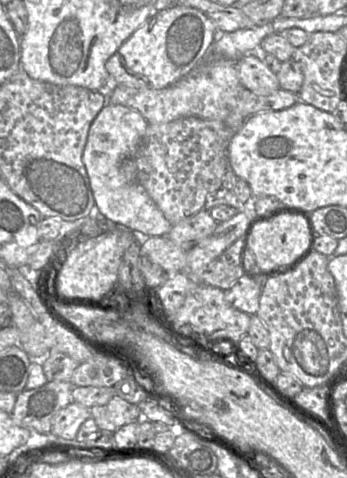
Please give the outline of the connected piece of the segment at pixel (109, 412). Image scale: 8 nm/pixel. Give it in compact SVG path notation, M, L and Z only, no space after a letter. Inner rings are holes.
M118 395L105 405L96 405L90 408L99 430L114 433L122 426L143 419L136 404L132 404Z

